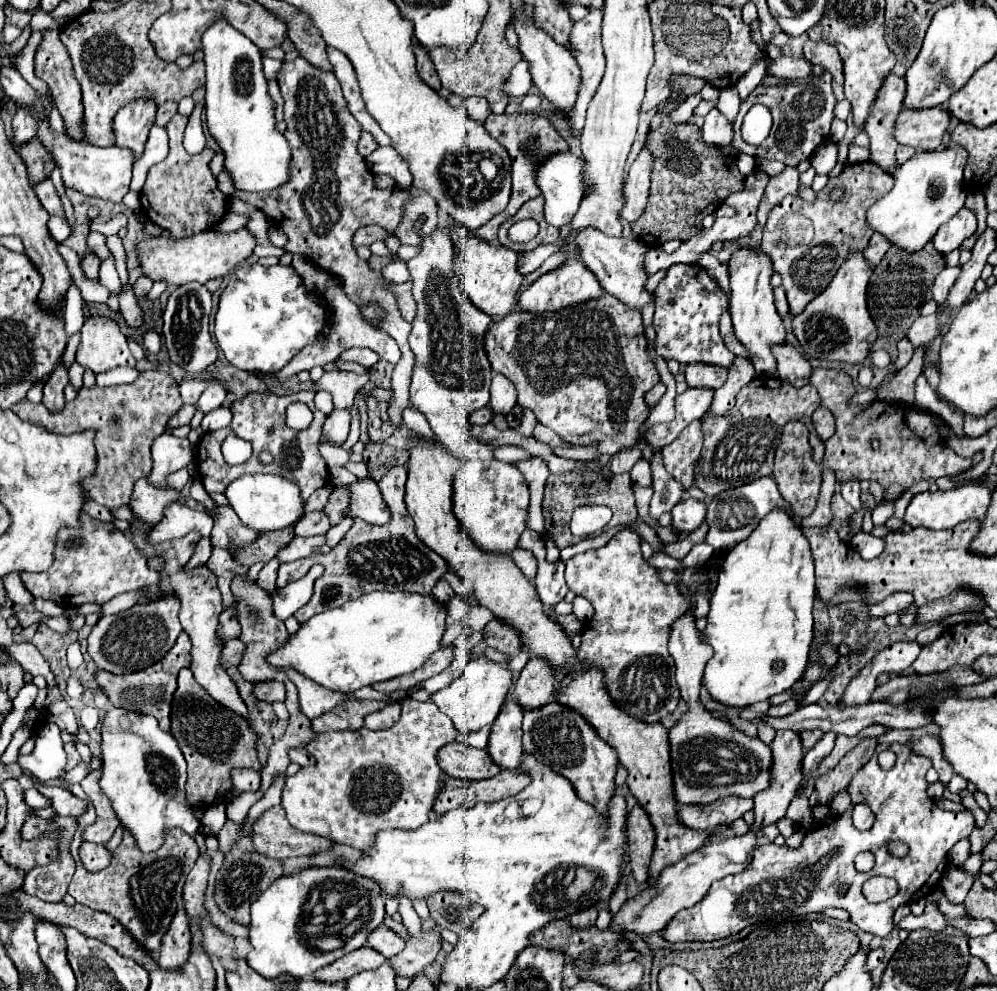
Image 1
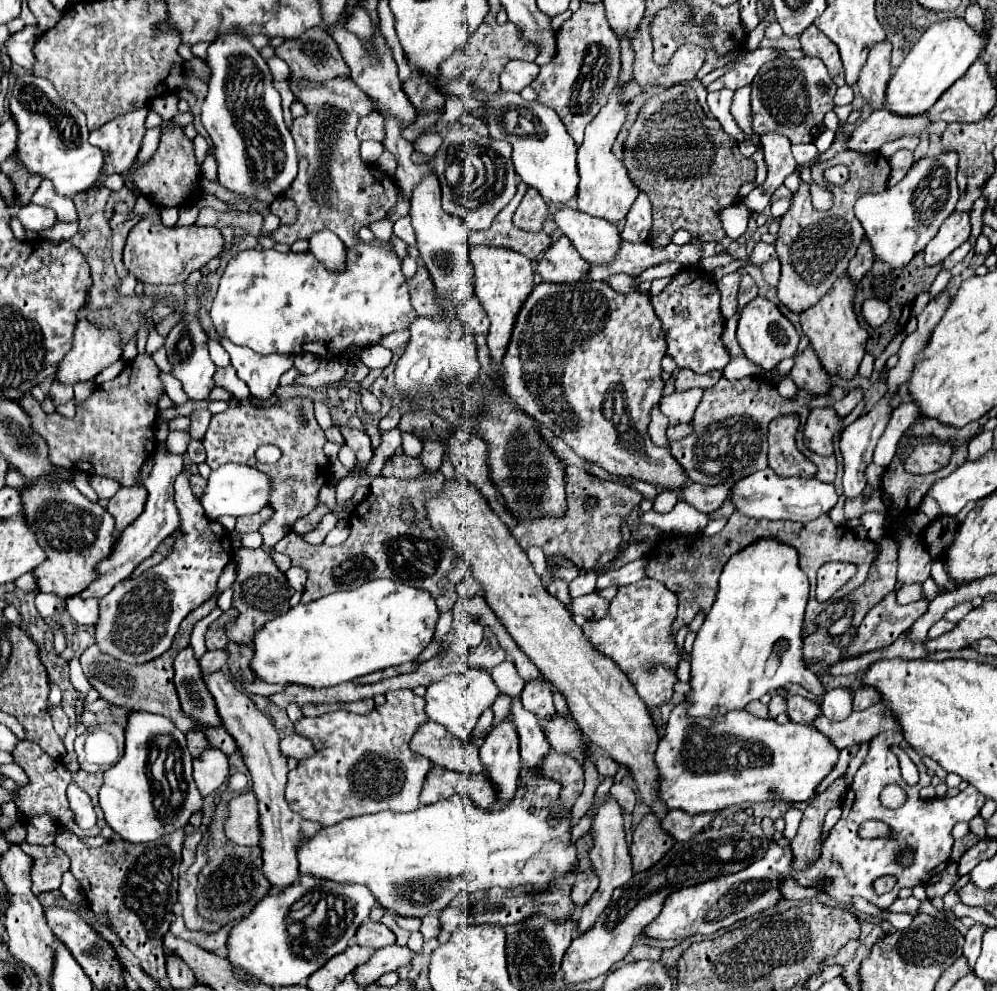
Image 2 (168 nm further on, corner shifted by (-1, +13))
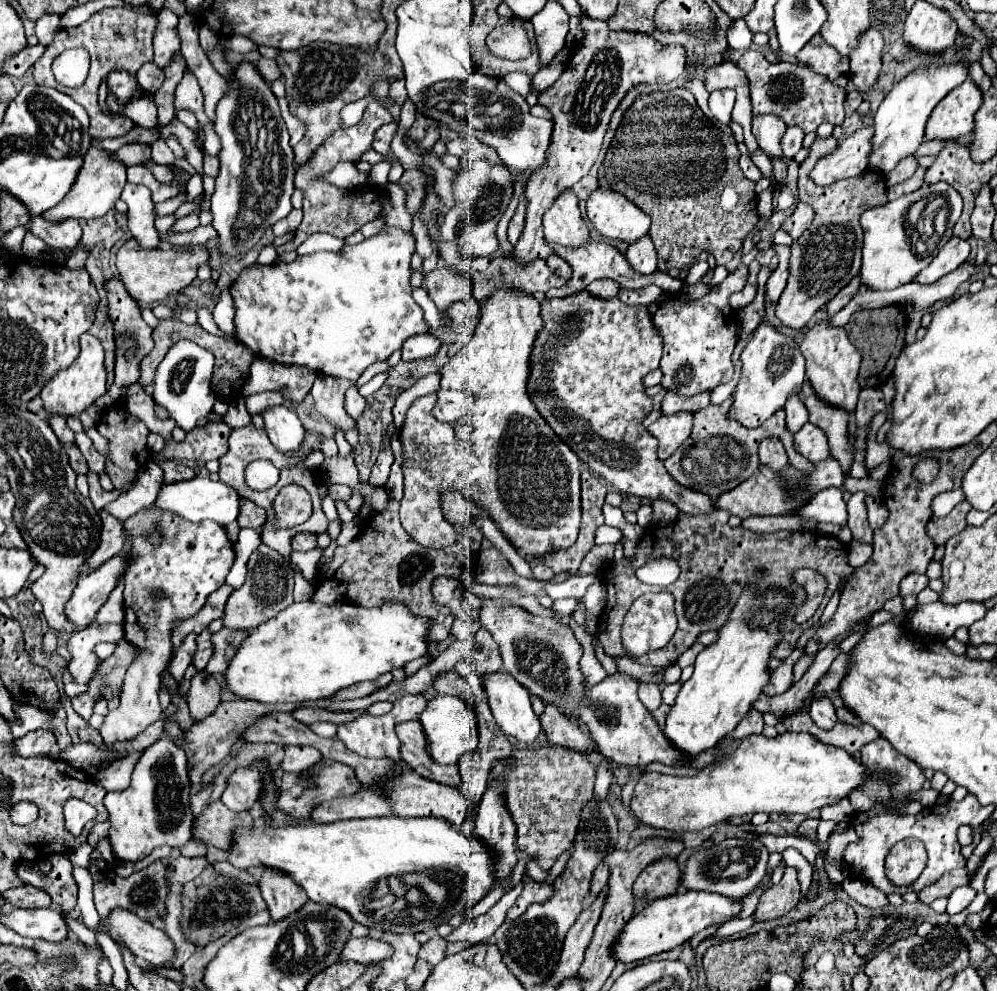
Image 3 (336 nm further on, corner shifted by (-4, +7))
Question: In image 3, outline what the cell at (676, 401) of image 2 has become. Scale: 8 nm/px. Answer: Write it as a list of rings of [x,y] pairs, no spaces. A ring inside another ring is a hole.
[[[675,413],[671,417],[659,417],[653,425],[649,425],[649,431],[653,437],[659,439],[659,459],[665,461],[675,453],[679,445],[691,435],[693,415],[691,413]]]

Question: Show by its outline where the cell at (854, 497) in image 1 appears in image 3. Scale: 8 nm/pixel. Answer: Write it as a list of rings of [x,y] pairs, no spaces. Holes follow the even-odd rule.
[[[855,493],[847,501],[849,511],[849,529],[853,533],[855,541],[861,543],[873,543],[873,529],[867,523],[867,507],[865,507],[865,493]]]

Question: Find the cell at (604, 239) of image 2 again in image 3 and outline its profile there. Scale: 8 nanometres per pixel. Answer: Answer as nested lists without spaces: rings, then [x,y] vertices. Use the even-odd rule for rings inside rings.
[[[567,189],[567,193],[563,193],[563,197],[559,197],[551,209],[547,209],[543,215],[543,231],[547,241],[567,247],[577,247],[589,241],[587,223],[581,219],[579,199],[575,193]]]

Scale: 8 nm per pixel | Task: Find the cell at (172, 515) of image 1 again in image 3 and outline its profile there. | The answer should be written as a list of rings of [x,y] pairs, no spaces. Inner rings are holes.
[[[123,553],[79,579],[71,599],[65,605],[67,621],[71,621],[75,627],[87,627],[95,619],[101,605],[105,605],[109,593],[117,583],[117,577],[125,573],[125,567],[127,557]]]

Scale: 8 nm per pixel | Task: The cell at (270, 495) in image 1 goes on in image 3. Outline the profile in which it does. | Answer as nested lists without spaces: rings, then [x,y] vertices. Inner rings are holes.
[[[193,477],[189,481],[177,481],[177,483],[165,483],[155,499],[155,507],[163,511],[171,511],[187,521],[205,521],[211,519],[223,527],[227,527],[231,521],[237,519],[239,513],[239,499],[241,495],[231,489],[229,485],[223,485],[223,481],[211,481],[209,477]]]

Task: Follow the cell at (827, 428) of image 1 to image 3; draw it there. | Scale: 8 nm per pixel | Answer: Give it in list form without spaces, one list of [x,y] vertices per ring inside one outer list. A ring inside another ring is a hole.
[[[805,423],[795,435],[793,435],[793,445],[795,449],[809,461],[819,463],[825,461],[829,457],[829,449],[827,449],[827,437],[823,435],[823,431],[819,431],[819,427]]]

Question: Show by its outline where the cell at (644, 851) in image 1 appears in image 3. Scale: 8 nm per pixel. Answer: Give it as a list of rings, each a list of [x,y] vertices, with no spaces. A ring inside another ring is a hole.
[[[663,859],[655,861],[641,871],[633,885],[633,895],[639,899],[661,899],[667,895],[675,895],[679,889],[681,871],[677,861]]]

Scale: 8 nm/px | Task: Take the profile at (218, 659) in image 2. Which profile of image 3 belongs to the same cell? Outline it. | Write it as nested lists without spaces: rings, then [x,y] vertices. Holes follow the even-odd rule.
[[[199,671],[193,675],[191,689],[187,695],[187,705],[189,705],[189,713],[191,713],[191,717],[195,717],[195,721],[203,721],[217,709],[219,691],[221,691],[219,683],[209,673]]]

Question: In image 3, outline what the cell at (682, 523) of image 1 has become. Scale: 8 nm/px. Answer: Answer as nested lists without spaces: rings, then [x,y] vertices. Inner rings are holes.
[[[833,459],[817,463],[807,475],[809,477],[805,477],[805,473],[795,469],[793,465],[787,465],[787,469],[779,469],[779,471],[773,471],[771,467],[761,465],[757,469],[757,473],[753,473],[751,479],[743,481],[735,489],[731,489],[729,493],[719,495],[715,499],[715,505],[717,505],[717,509],[729,511],[731,515],[737,515],[741,519],[747,519],[753,515],[791,515],[791,513],[799,511],[807,501],[811,501],[811,497],[815,493],[819,493],[819,489],[841,487],[841,483],[845,479],[841,475],[839,463]]]

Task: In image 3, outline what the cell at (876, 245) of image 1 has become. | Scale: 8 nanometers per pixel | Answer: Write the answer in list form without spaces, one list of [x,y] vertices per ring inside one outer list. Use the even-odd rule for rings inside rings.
[[[855,277],[845,289],[841,289],[841,291],[831,299],[831,303],[827,303],[827,313],[829,313],[829,315],[835,315],[837,311],[841,311],[841,309],[857,295],[857,291],[859,291],[859,277]]]

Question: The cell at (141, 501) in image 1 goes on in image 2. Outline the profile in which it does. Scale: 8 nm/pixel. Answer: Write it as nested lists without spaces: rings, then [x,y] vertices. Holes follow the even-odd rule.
[[[132,485],[132,487],[120,487],[120,491],[110,499],[108,513],[116,519],[116,529],[124,531],[146,507],[146,487],[144,485]]]

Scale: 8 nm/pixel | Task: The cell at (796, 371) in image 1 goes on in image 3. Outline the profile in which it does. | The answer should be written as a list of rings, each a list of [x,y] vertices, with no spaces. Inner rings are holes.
[[[809,383],[803,385],[803,401],[809,411],[809,421],[827,435],[831,457],[835,461],[839,461],[843,473],[847,473],[851,467],[851,461],[853,461],[853,451],[849,445],[849,431],[847,431],[849,415],[841,409],[835,409],[831,405],[823,403],[821,399],[817,399],[817,395],[813,393]]]

